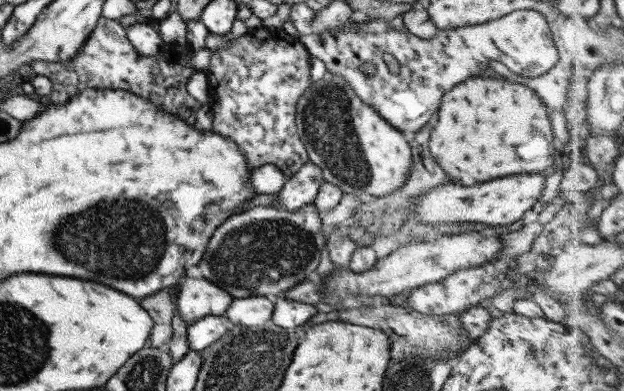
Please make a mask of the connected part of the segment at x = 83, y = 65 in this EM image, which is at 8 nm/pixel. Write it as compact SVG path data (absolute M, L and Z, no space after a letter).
M101 16L73 58L55 63L33 60L29 70L30 76L41 75L49 79L52 89L47 96L54 105L62 105L85 89L124 90L150 102L163 113L187 119L201 107L185 90L190 75L198 72L197 69L189 69L193 55L195 52L188 43L173 41L163 42L154 56L143 57L131 47L125 28L118 20Z

